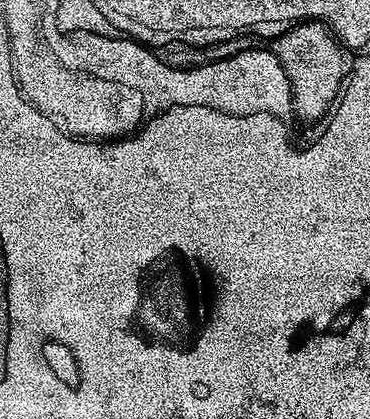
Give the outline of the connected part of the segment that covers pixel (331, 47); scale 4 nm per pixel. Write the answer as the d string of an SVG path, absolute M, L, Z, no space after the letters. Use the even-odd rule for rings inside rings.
M316 21L298 22L271 42L273 55L279 64L283 64L283 72L287 72L287 80L291 84L293 113L305 122L317 122L330 113L345 85L345 77L350 72L350 59L344 54L344 48L334 40L317 42L317 28Z

